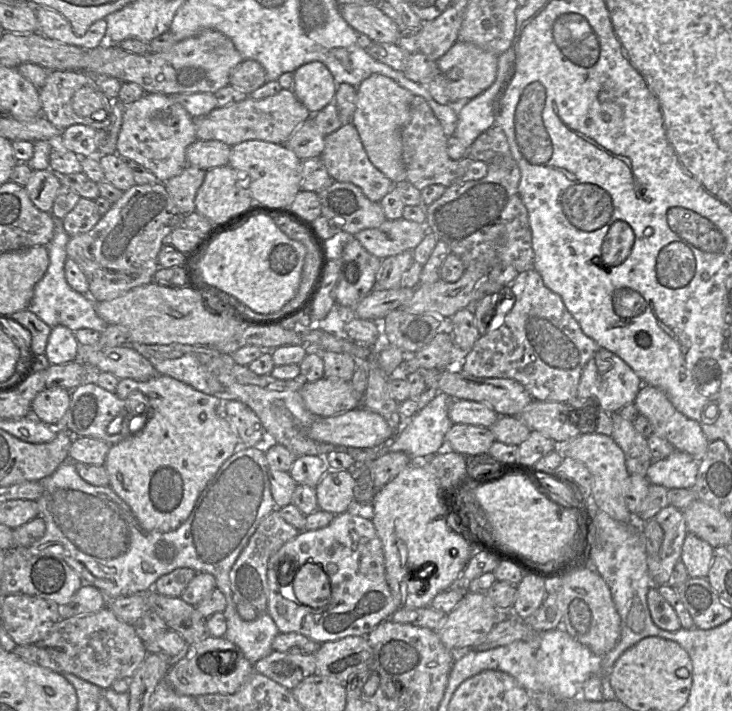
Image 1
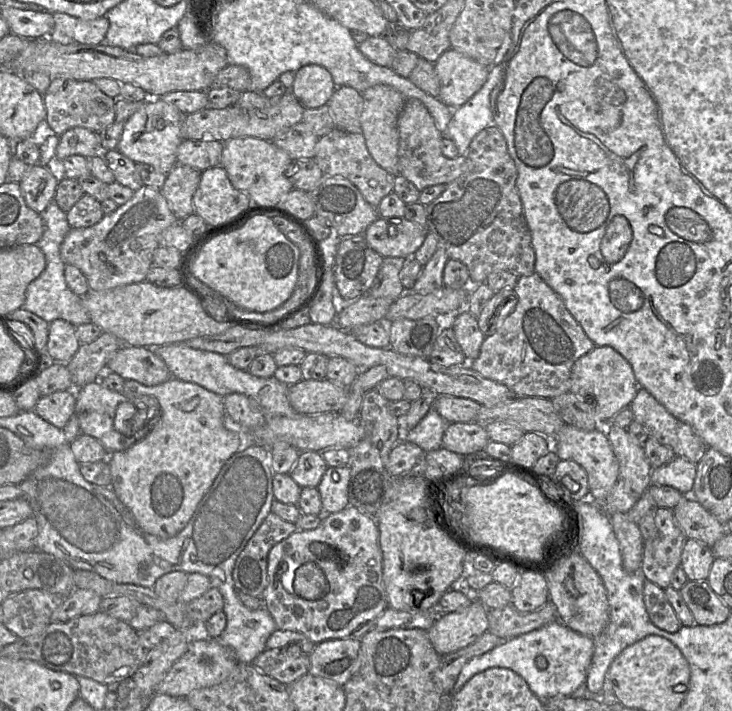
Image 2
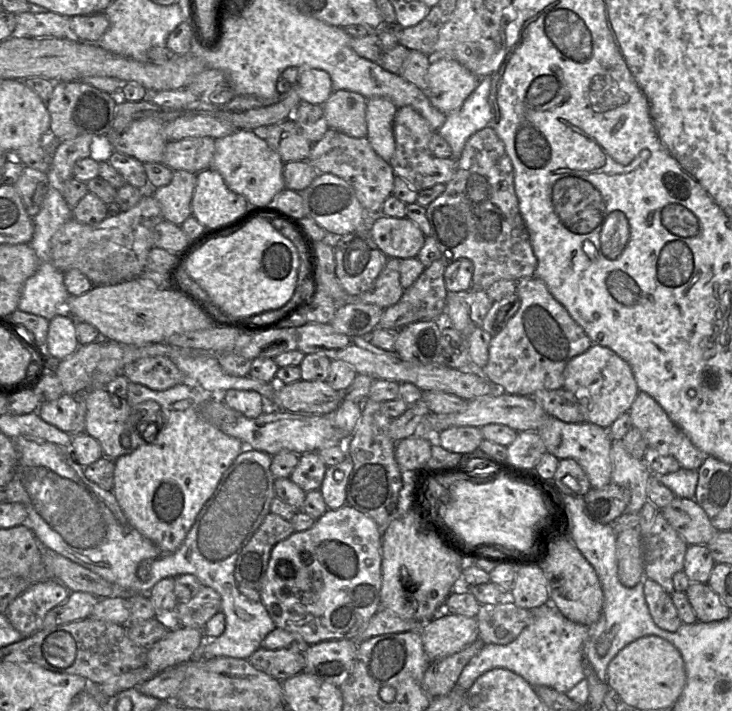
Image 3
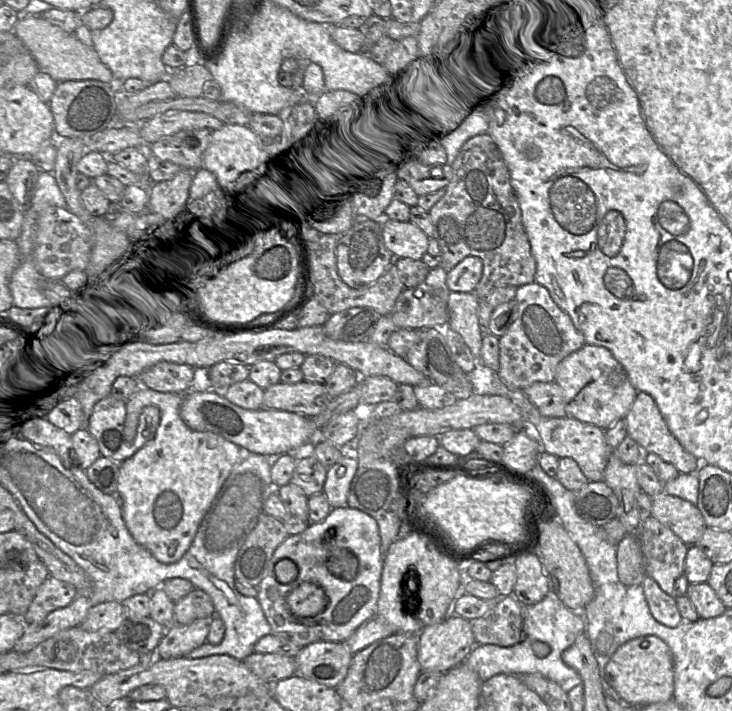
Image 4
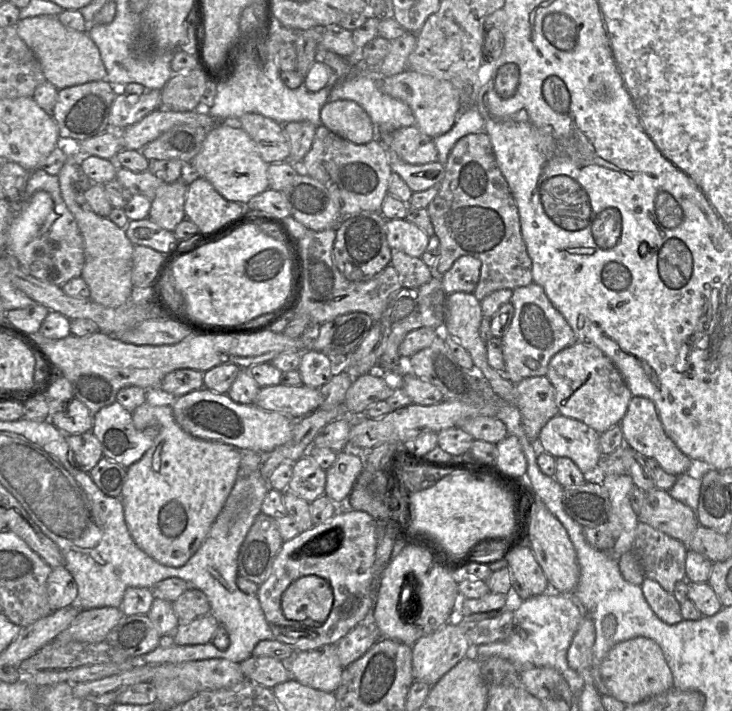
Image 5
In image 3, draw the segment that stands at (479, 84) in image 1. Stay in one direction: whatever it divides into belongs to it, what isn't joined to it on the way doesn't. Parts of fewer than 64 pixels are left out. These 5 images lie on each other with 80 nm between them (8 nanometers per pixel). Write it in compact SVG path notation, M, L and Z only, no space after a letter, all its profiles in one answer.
M450 58L431 59L423 90L431 104L445 114L459 109L480 78Z

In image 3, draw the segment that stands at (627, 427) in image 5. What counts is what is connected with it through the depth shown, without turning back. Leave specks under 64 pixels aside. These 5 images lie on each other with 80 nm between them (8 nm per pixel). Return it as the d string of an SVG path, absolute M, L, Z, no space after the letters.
M639 391L633 401L629 415L632 426L636 427L645 439L648 447L657 450L660 454L674 457L681 468L698 470L706 455L704 455L689 437L666 414L663 408L647 393Z

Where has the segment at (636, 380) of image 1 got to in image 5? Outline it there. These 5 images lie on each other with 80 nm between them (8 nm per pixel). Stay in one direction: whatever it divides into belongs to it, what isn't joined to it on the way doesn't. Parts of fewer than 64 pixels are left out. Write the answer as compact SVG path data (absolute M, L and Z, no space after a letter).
M577 341L556 353L546 376L554 387L559 414L579 420L600 434L620 424L633 396L613 362L592 344Z

